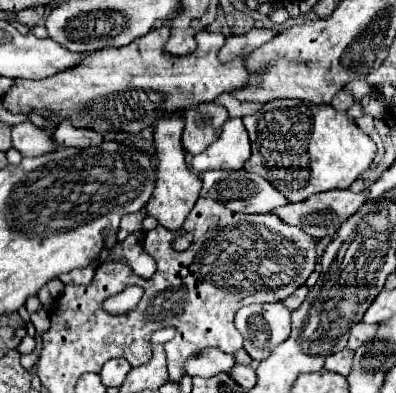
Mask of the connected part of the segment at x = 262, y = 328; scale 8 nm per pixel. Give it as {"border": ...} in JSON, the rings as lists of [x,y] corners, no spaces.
{"border":[[[282,302],[274,304],[250,304],[236,312],[236,328],[244,336],[244,350],[252,356],[252,360],[262,362],[274,346],[282,344],[290,336],[290,310],[282,306]]]}

